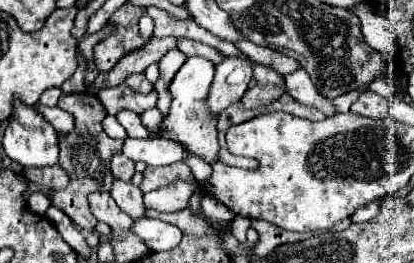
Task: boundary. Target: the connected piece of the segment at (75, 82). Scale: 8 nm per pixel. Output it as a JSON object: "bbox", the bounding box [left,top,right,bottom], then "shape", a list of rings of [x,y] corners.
{"bbox":[60,54,86,94],"shape":[[[78,54],[78,62],[80,62],[80,66],[78,66],[78,70],[76,70],[76,74],[74,76],[70,76],[60,88],[62,88],[62,92],[68,92],[68,94],[72,94],[72,92],[80,92],[80,90],[84,90],[86,86],[84,86],[84,70],[86,70],[86,58],[82,56],[82,54]]]}

